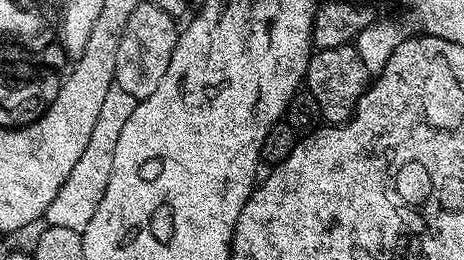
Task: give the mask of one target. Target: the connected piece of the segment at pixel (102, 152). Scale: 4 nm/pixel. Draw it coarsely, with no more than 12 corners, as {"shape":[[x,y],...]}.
{"shape":[[105,94],[93,138],[47,208],[46,223],[82,233],[93,218],[117,137],[136,101]]}

